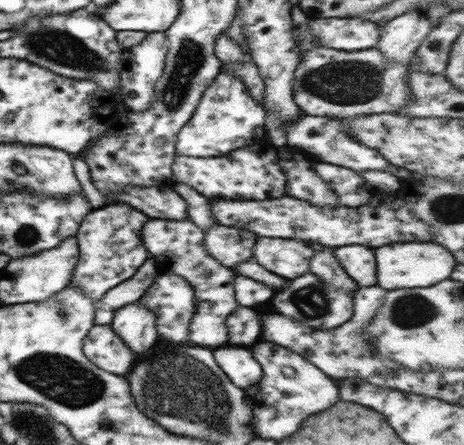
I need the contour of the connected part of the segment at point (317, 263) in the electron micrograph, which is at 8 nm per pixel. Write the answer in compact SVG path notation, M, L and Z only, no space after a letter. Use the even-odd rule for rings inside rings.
M333 249L315 251L310 262L310 272L314 273L323 283L333 285L341 291L355 291L357 285L351 277L347 277L345 269L339 265L339 261L333 255Z

